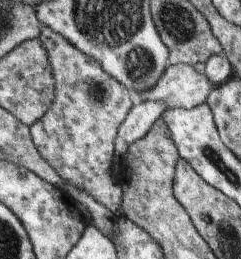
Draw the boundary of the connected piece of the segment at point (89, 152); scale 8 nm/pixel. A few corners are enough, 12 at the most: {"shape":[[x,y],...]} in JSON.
{"shape":[[42,25],[53,101],[29,126],[64,183],[123,217],[109,175],[129,90]]}

